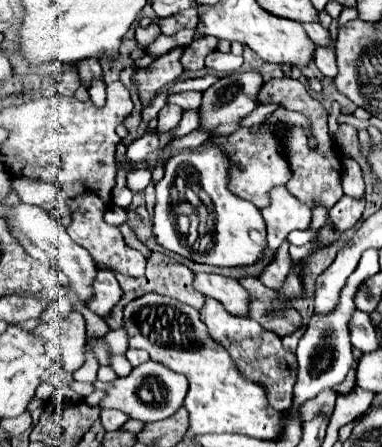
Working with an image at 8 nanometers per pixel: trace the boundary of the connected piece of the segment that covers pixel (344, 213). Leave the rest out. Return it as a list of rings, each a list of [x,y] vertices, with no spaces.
[[[343,196],[331,210],[329,210],[329,224],[337,230],[337,232],[345,232],[349,228],[353,228],[363,214],[365,202],[363,200],[353,200],[349,196]]]

